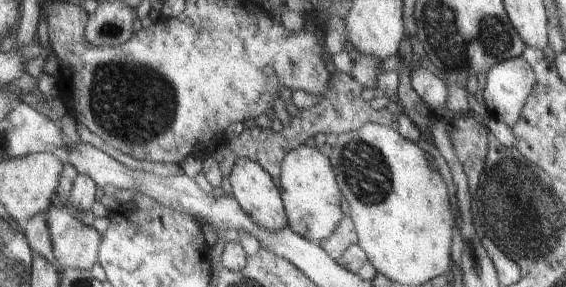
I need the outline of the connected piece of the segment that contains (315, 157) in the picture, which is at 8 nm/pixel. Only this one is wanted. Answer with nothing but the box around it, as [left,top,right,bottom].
[280,146,346,242]

